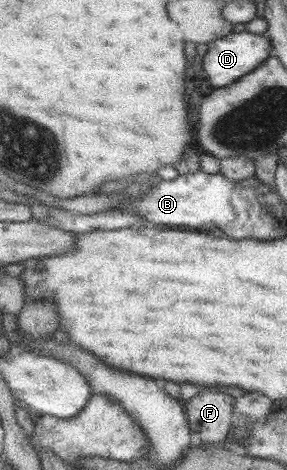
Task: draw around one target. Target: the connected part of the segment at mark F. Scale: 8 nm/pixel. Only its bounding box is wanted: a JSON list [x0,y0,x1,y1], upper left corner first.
[185,384,234,446]

